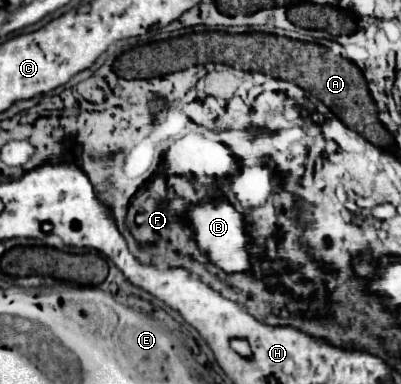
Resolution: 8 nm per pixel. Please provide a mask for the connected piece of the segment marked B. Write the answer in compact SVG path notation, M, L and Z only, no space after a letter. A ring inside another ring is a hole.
M198 205L188 213L190 221L192 221L192 229L194 229L194 239L198 243L198 247L202 251L206 251L206 255L210 257L210 261L214 265L218 265L222 271L226 273L234 273L234 271L248 271L250 269L250 259L246 253L246 219L242 217L242 213L238 213L234 207L230 205L222 205L222 207L214 207L214 205Z

